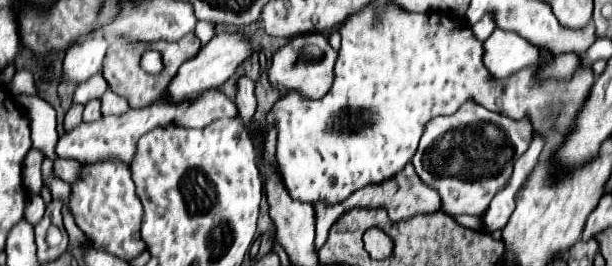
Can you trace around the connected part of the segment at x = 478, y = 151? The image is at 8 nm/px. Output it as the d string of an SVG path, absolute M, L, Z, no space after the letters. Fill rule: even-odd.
M469 101L455 115L435 117L427 123L411 163L419 179L441 195L445 213L483 215L493 195L505 187L515 157L523 155L529 143L531 123L527 119L513 121Z

